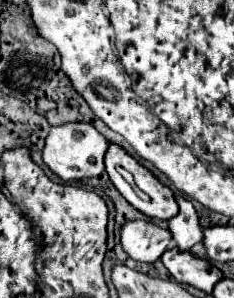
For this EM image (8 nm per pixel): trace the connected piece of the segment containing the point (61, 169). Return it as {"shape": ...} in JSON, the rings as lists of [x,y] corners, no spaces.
{"shape":[[[66,123],[60,127],[52,127],[44,143],[42,161],[62,181],[72,181],[72,179],[80,181],[88,177],[98,177],[104,171],[106,149],[108,149],[108,141],[90,123]]]}

